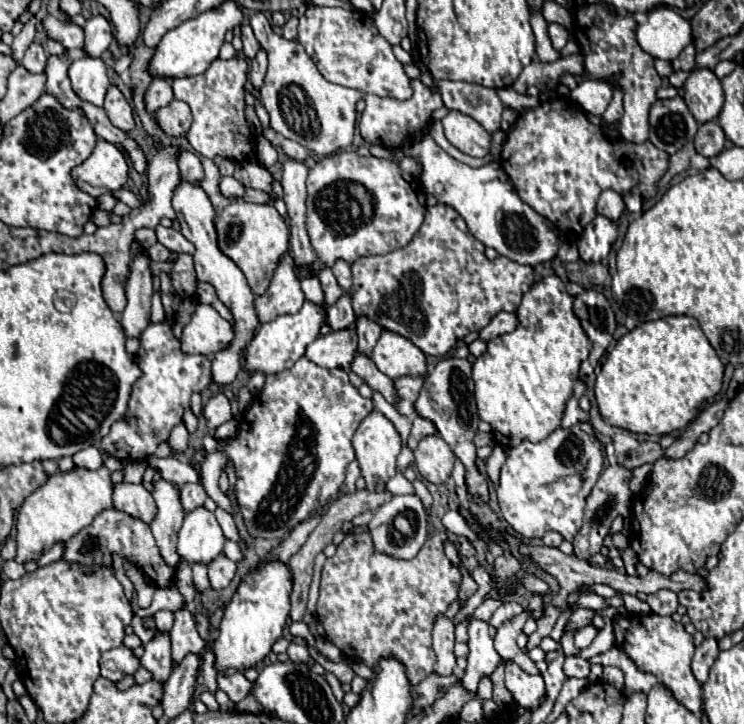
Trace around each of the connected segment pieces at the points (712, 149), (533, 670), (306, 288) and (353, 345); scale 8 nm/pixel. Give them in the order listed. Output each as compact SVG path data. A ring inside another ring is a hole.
M716 120L700 124L696 138L694 138L694 146L696 146L696 152L706 158L718 156L726 146L726 136L724 136L724 130L720 128L720 124Z
M524 610L524 612L520 612L518 616L514 616L514 618L510 618L510 620L506 620L500 628L498 628L498 632L496 632L496 636L494 636L494 648L496 648L496 652L502 656L502 658L510 658L510 660L514 660L518 666L522 666L522 670L526 670L526 672L530 672L530 674L538 674L538 668L534 666L534 662L518 648L518 644L516 644L516 636L522 632L522 626L524 626L524 622L528 620L528 612Z
M310 274L306 278L300 278L300 286L302 286L302 292L306 294L306 300L326 308L326 300L324 300L324 292L322 292L322 286L320 286L320 280L316 274Z
M354 326L342 332L330 332L326 336L316 338L306 348L306 358L322 368L350 368L350 362L356 354L358 338L354 334Z

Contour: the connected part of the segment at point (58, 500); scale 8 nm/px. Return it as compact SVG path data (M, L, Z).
M74 466L74 470L66 474L54 474L48 482L32 492L18 514L16 520L16 562L26 564L30 560L38 560L44 550L50 550L56 542L66 542L78 530L86 528L96 514L112 506L112 480L106 466L98 470L86 470Z

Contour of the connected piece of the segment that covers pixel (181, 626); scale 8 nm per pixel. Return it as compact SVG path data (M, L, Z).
M186 608L174 610L174 626L170 630L170 638L172 638L172 658L176 662L180 662L186 654L198 654L204 647L212 646L210 642L200 638L194 616Z

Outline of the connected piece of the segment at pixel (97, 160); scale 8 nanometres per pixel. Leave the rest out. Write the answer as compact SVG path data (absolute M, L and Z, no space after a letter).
M100 138L90 158L72 170L72 180L92 198L106 192L116 192L128 180L126 156L118 146Z

